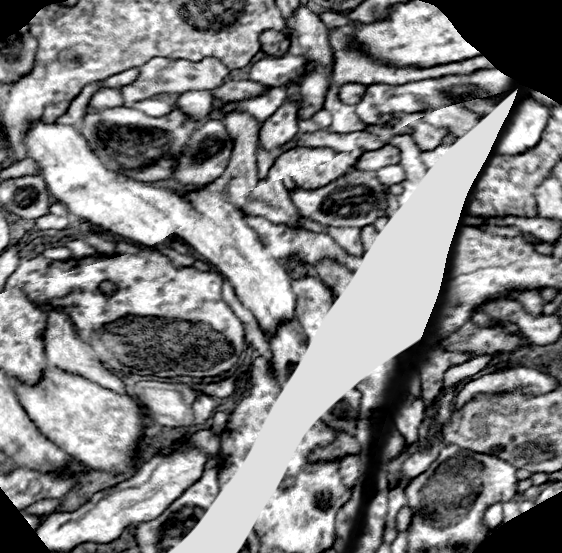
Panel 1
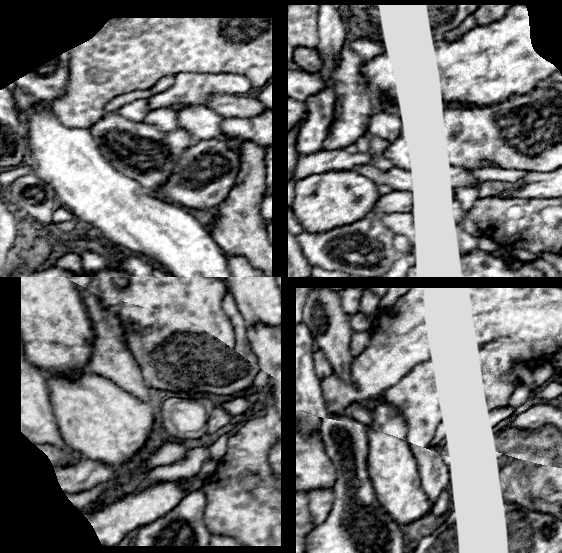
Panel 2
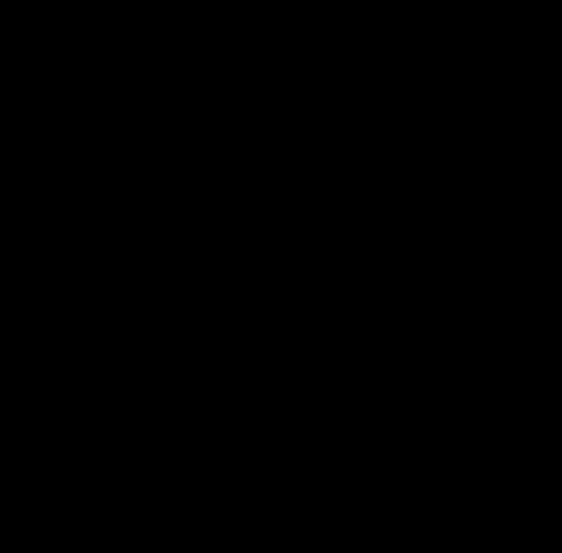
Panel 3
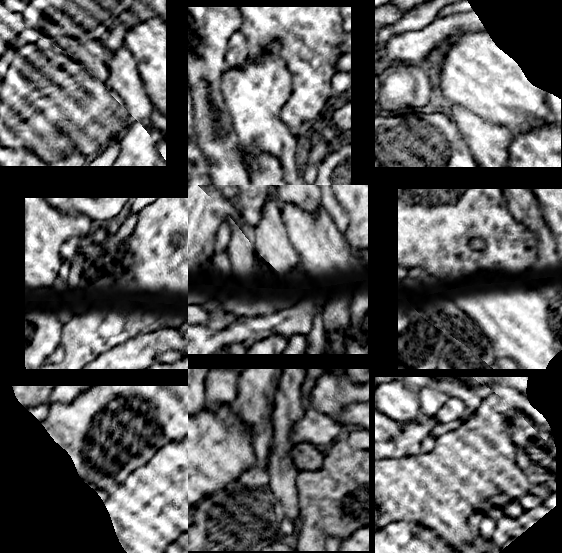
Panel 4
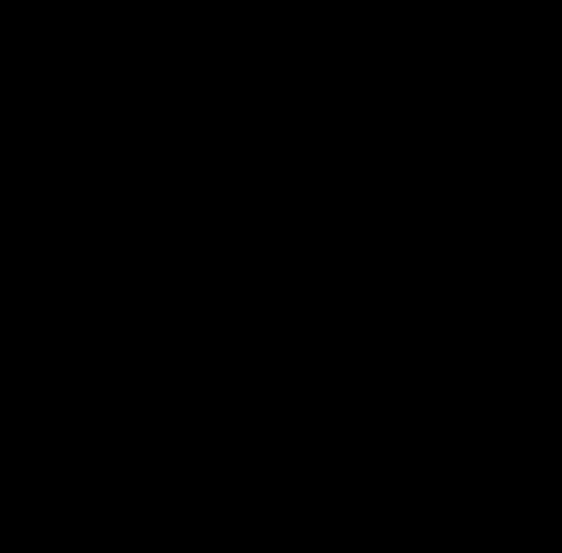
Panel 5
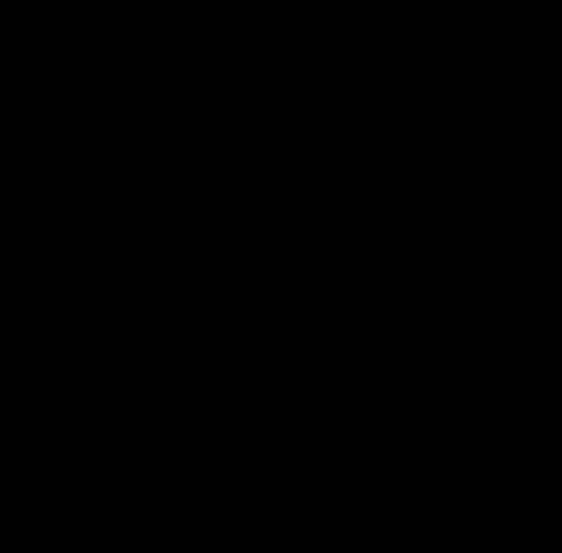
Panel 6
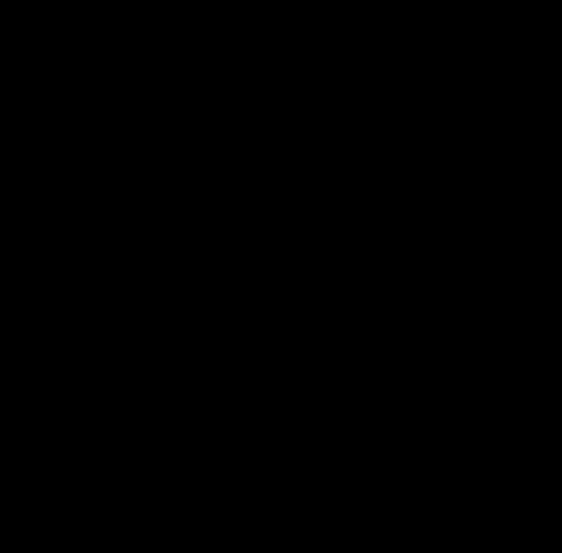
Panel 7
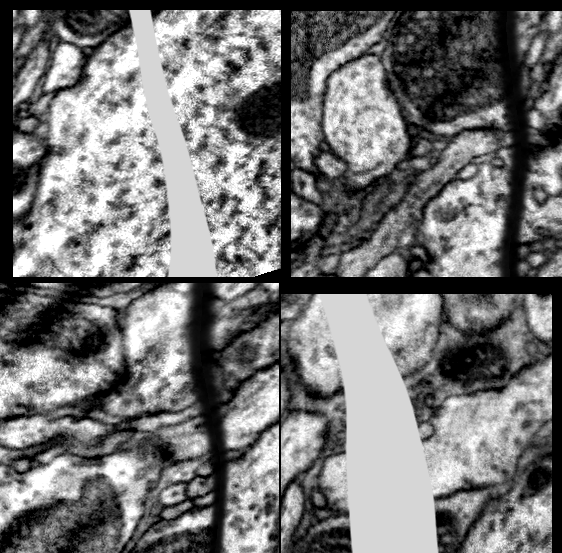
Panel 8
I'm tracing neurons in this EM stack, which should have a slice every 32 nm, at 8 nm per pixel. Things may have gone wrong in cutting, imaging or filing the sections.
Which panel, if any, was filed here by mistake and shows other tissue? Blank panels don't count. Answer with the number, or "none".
8

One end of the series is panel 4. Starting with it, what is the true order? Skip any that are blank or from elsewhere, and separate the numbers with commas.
4, 2, 1

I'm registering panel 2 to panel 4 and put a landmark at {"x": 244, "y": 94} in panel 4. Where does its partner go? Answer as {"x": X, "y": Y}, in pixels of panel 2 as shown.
{"x": 314, "y": 469}

